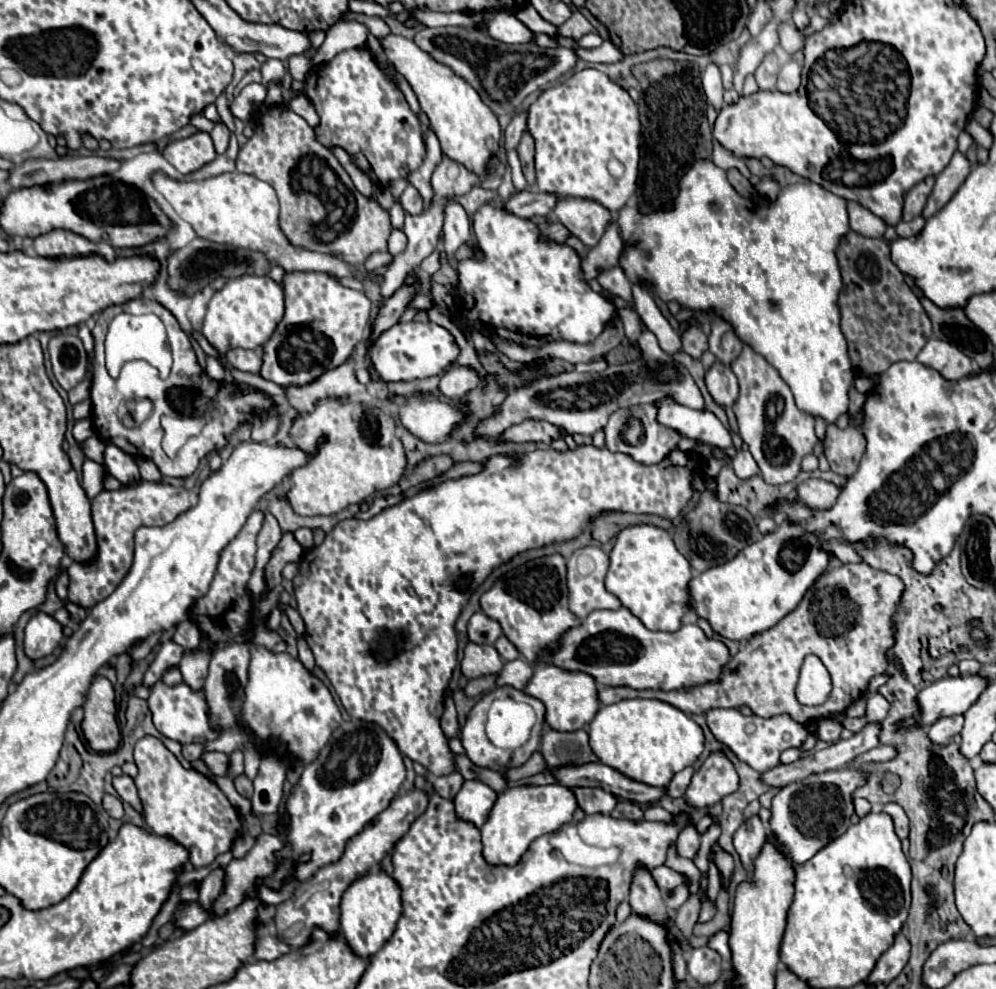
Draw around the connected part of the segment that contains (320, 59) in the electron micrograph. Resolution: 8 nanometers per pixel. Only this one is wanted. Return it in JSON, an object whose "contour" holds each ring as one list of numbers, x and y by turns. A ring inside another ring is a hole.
{"contour":[[338,21,338,23,334,23,334,27,330,27,330,31,326,31,326,39,320,45,320,49,316,51,316,55,312,57,312,61,314,61,314,65,328,63,334,55,338,55,346,49,364,47,366,37,368,37,366,25,362,25,358,21]]}

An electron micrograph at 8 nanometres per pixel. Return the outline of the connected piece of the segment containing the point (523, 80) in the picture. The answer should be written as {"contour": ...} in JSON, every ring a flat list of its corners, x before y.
{"contour":[[422,27,416,31,412,41,432,59,450,67,458,77,466,79,498,117,514,113,530,93,538,91,546,83,560,79,572,71,578,61,578,55,566,47,540,47,534,43,506,45,490,39,480,31,470,31,464,27]]}

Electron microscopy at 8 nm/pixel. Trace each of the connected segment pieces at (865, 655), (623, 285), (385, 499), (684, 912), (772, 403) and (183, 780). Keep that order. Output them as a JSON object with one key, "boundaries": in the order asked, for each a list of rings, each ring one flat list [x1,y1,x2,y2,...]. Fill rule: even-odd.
{"boundaries":[[[866,563,830,569,824,575,824,579,818,579,814,583,810,593,802,599,802,603,792,613,788,613,774,627,750,637,742,645,738,655,734,655,728,667,724,669,720,683,712,683,712,685,708,683,708,685,698,685,692,689,678,689,678,691,668,691,668,693,650,691,650,689,636,691,630,687,598,687,600,703,610,705,622,699,646,697,646,699,666,701,678,707,680,711,684,709,686,715,706,713,708,709,716,709,716,707,740,709,742,705,746,705,758,717,774,717,780,713,788,713,792,719,796,719,802,725,808,725,812,719,832,717,834,713,844,711,850,703,854,703,866,691,868,681,874,675,884,673,888,665,886,651,894,643,892,617,896,613,896,605,900,603,902,591,904,591,904,583,898,577,876,571],[834,589,838,589,846,597,842,597],[812,595,822,595,822,597,812,599],[808,653,814,653,816,657,820,657,832,677,830,697,822,705,816,705,816,707,800,705,794,695,798,673]],[[622,268,617,270,617,277,614,277,614,271,609,269,608,271,602,271,597,280,606,291,610,291,610,293,622,297,624,301,632,303,632,283,630,283]],[[376,495,372,499,372,505,366,511,360,511,354,517,361,520,368,520,374,515,378,515,382,509,396,505,398,501,402,501,402,495]],[[698,889,698,893,694,895,694,897,690,897,678,911,676,911,676,927,678,927,678,931,682,933,682,935,686,935,686,937,690,937,692,935,692,927,694,927,694,923,698,921,698,907,702,907,702,895,704,895,704,891,702,889]],[[744,345,742,355,730,365,738,379,738,399,732,405,732,411,738,421,740,437,750,447,752,457,756,459,760,473,766,483,788,483,794,481,800,473,800,461,804,455,812,453,818,437,814,433,814,417,798,411,792,391,778,371,758,355,750,345]],[[152,735,142,737,134,745,134,761,138,765,138,777,134,781,144,805,144,821,148,829,182,843,190,851,190,863,194,867,212,865,220,853,226,853,232,847,242,823,238,811,216,783,194,769,184,769,174,753]]]}

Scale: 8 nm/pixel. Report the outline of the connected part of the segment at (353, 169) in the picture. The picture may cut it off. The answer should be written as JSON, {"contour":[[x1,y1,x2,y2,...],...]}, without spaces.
{"contour":[[330,147,330,149,332,149,332,153,336,155,336,159,342,163,342,167,346,169,346,173,350,175,350,179,354,181,356,189,358,189,360,193,364,193,364,195,372,195,374,187,372,187,370,177,350,159,350,155,348,155,346,151,342,151,342,147]]}

